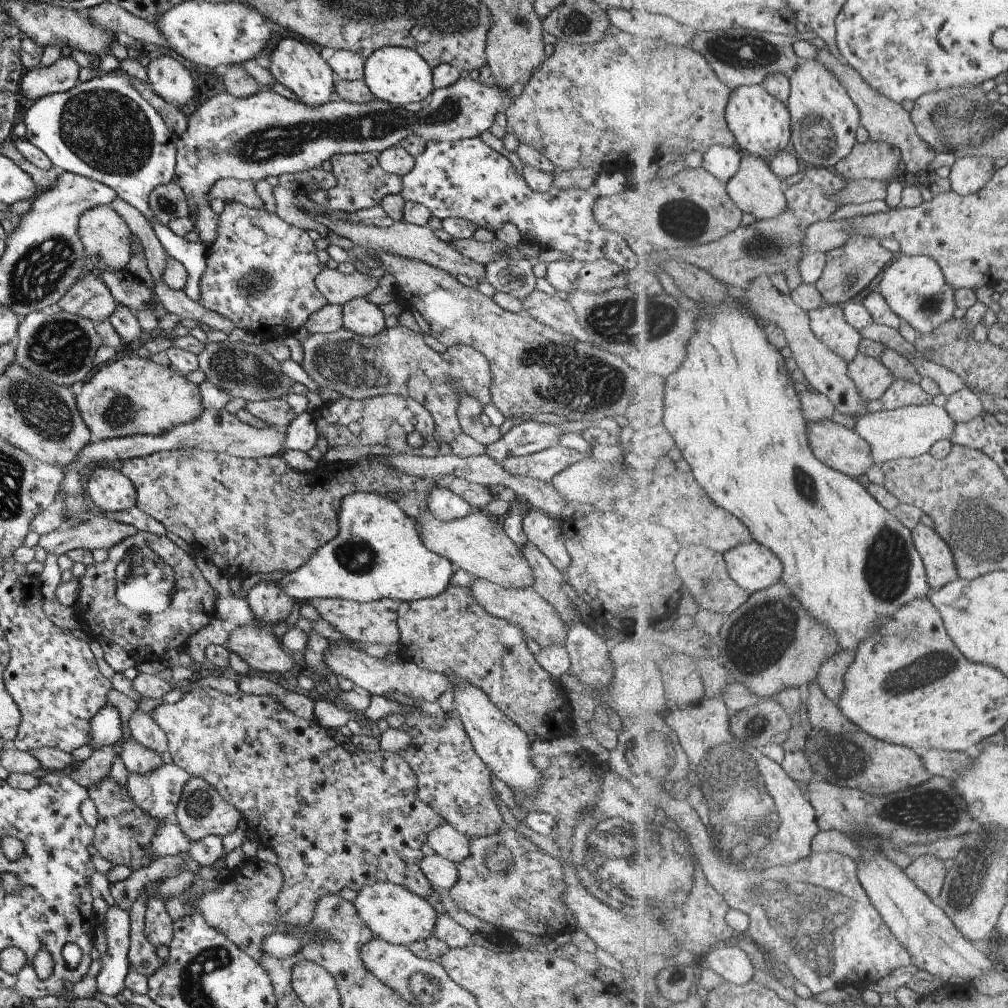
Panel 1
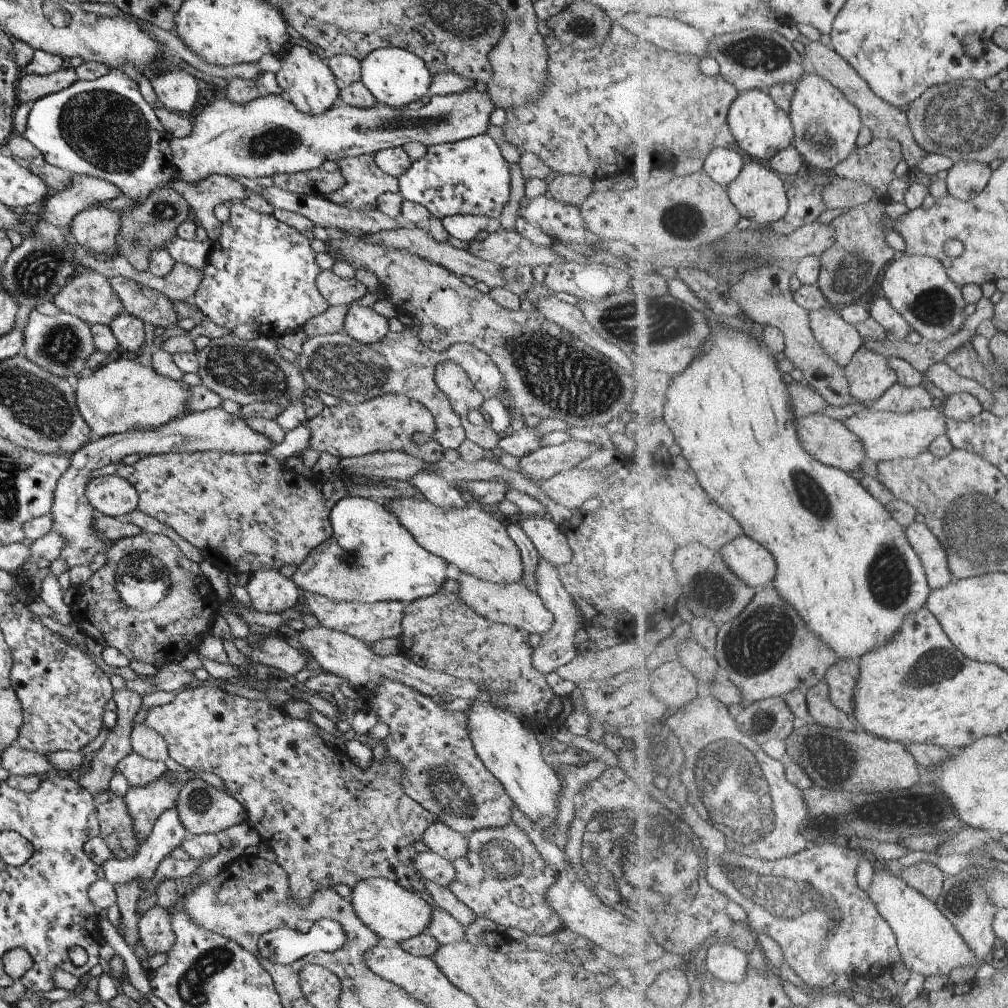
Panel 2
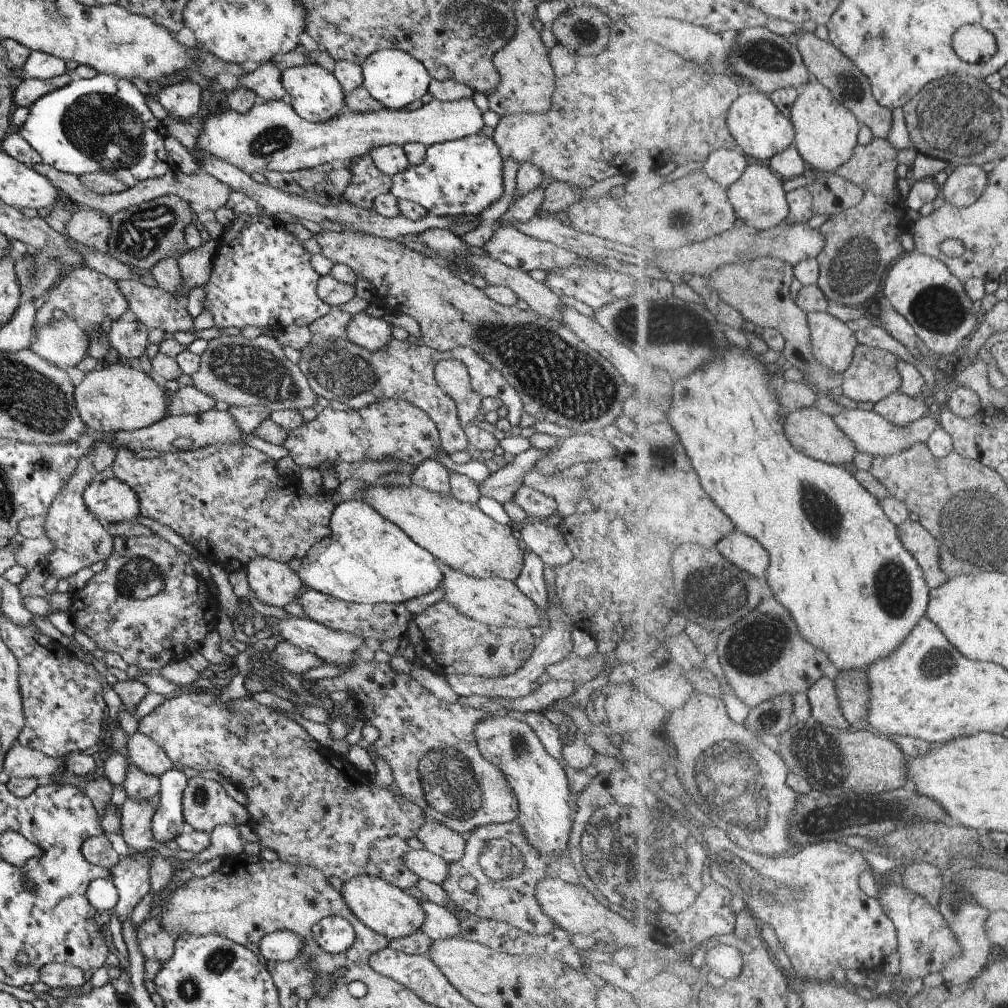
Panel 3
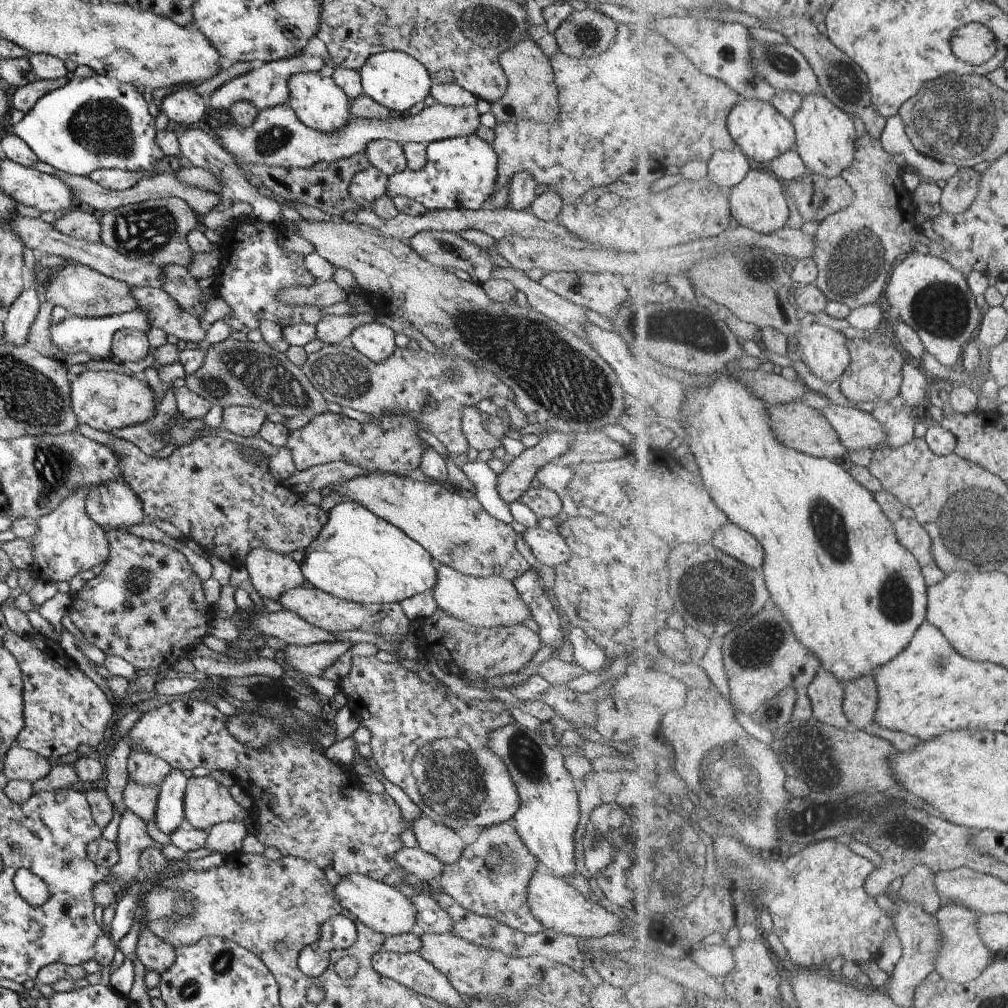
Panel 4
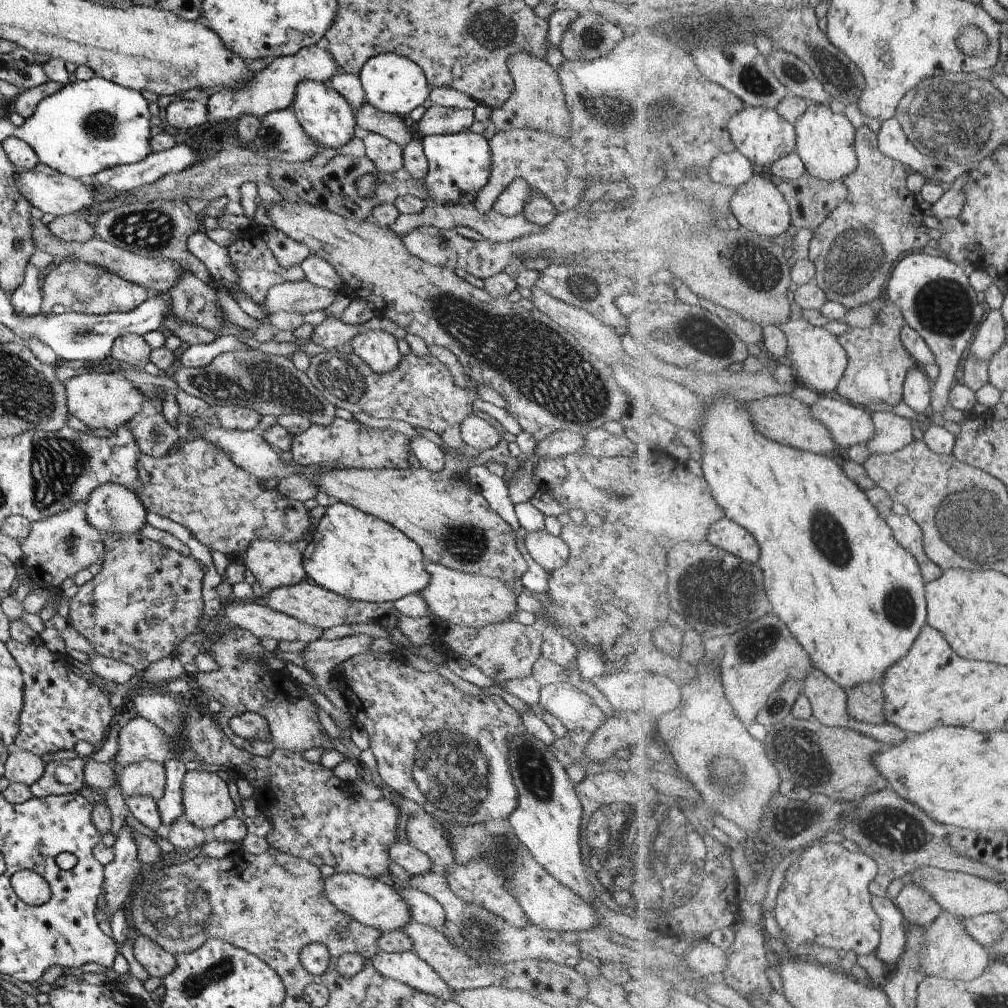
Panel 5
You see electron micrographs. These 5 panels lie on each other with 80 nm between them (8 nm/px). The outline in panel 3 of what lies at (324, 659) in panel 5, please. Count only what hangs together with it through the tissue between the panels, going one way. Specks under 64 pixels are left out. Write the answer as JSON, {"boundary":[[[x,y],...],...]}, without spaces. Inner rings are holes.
{"boundary":[[[286,641],[275,645],[269,658],[285,672],[293,673],[294,677],[322,664],[321,658],[317,658],[315,654],[293,647]]]}

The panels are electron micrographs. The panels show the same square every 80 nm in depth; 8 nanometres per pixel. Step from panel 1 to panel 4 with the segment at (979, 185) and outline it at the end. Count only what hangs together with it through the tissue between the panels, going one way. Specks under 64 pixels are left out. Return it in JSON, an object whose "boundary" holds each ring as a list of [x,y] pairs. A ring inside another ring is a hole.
{"boundary":[[[973,167],[960,169],[947,181],[942,189],[939,203],[945,214],[963,214],[978,198],[981,173]]]}

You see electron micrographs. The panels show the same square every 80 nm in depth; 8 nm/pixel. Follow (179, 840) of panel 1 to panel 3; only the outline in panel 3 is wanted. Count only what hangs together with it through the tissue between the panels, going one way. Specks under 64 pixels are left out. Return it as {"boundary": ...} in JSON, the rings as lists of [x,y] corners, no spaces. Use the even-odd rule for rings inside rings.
{"boundary":[[[171,768],[158,776],[158,781],[160,799],[150,827],[154,841],[163,845],[167,840],[174,840],[182,832],[184,820],[181,812],[181,797],[186,779],[182,772]],[[155,849],[143,852],[129,853],[120,857],[107,872],[113,886],[118,892],[118,901],[114,910],[120,923],[130,916],[133,907],[150,891],[150,865],[152,859],[158,854]]]}

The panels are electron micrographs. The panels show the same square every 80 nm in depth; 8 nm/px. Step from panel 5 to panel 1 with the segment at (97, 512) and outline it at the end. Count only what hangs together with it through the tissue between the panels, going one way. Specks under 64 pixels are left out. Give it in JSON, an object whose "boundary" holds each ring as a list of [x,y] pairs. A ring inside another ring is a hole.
{"boundary":[[[109,464],[91,467],[86,485],[88,500],[105,513],[135,506],[136,492],[132,482]]]}

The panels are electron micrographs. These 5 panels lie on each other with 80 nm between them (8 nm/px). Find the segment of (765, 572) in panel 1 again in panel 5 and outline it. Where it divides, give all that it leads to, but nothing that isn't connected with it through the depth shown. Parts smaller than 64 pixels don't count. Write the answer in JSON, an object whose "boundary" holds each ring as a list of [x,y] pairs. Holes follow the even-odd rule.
{"boundary":[[[727,518],[712,526],[708,541],[718,549],[737,554],[739,558],[745,558],[747,562],[759,562],[761,550],[759,550],[758,540],[754,534]]]}

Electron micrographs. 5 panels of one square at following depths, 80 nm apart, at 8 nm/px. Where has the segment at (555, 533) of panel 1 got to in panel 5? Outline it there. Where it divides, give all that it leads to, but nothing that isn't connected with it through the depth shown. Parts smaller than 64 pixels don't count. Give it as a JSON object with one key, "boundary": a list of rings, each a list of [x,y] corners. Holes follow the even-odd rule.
{"boundary":[[[529,531],[524,536],[524,546],[529,556],[545,571],[559,568],[568,557],[568,548],[559,537],[547,531]]]}

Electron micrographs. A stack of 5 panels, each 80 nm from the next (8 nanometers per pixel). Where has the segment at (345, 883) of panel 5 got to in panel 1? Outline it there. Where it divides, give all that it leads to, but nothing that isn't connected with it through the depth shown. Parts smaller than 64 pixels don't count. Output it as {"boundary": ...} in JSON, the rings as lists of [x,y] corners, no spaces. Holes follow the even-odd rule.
{"boundary":[[[376,882],[362,886],[352,900],[358,917],[375,937],[408,947],[432,935],[437,914],[427,900],[399,885]]]}

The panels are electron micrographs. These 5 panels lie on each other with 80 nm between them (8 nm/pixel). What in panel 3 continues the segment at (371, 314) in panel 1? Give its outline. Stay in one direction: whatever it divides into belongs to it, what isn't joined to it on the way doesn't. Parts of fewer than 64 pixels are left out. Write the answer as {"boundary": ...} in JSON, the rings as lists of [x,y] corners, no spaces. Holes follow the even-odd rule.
{"boundary":[[[363,311],[351,314],[345,335],[349,342],[367,352],[381,350],[392,339],[389,324],[383,322],[381,318],[371,318]]]}

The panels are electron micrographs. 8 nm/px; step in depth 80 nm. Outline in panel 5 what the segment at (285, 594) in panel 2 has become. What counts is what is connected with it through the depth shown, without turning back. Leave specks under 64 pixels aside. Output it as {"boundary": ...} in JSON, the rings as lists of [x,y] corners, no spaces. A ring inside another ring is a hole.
{"boundary":[[[256,540],[244,552],[243,564],[254,576],[263,592],[296,585],[306,579],[302,555],[294,544]]]}

